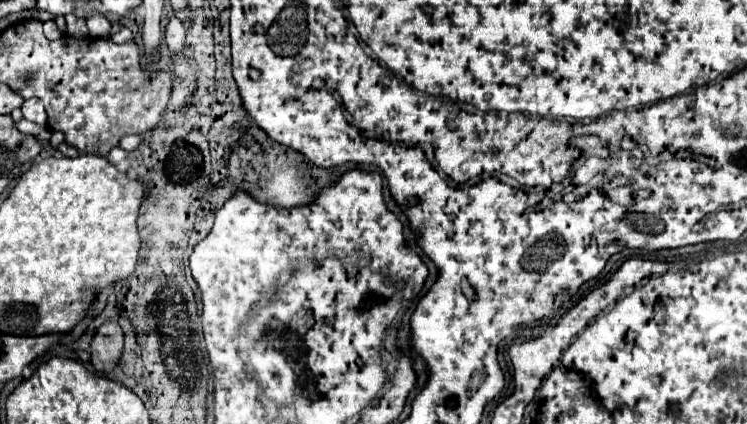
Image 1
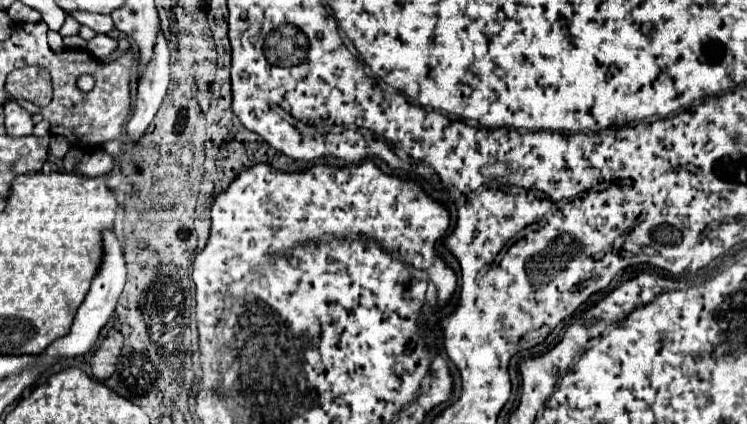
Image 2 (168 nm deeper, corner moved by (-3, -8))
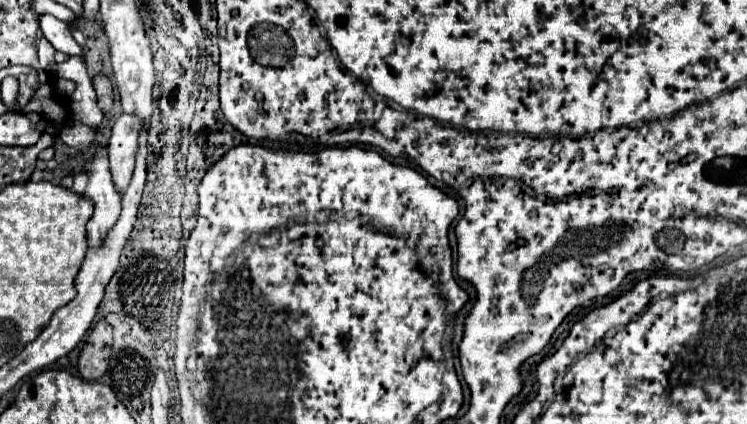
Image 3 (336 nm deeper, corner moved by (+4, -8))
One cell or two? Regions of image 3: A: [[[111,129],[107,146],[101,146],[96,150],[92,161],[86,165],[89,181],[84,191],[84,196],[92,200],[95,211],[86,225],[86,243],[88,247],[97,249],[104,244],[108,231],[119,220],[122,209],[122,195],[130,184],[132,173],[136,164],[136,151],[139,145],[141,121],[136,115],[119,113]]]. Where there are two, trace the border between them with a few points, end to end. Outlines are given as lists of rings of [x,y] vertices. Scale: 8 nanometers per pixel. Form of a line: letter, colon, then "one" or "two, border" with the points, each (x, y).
A: two, border (105, 146), (112, 184), (121, 195)

